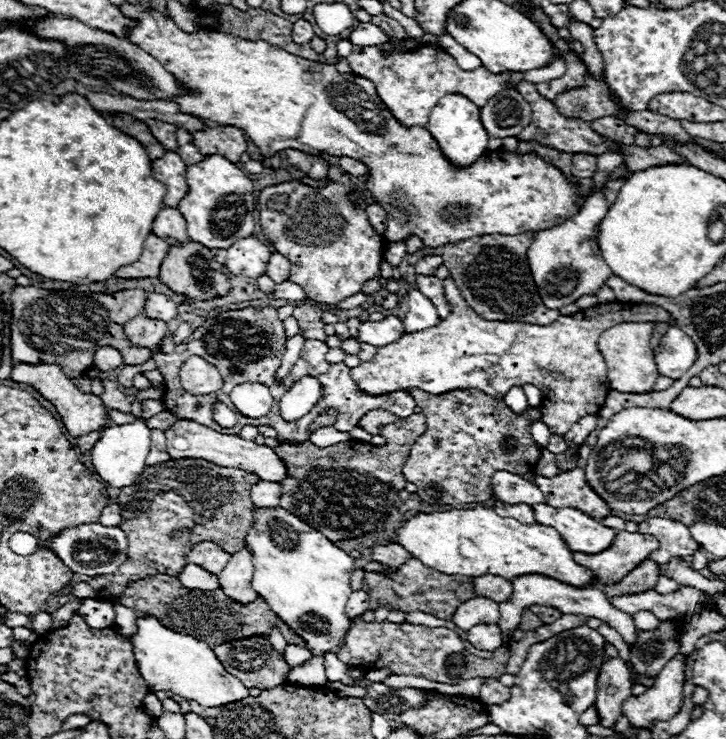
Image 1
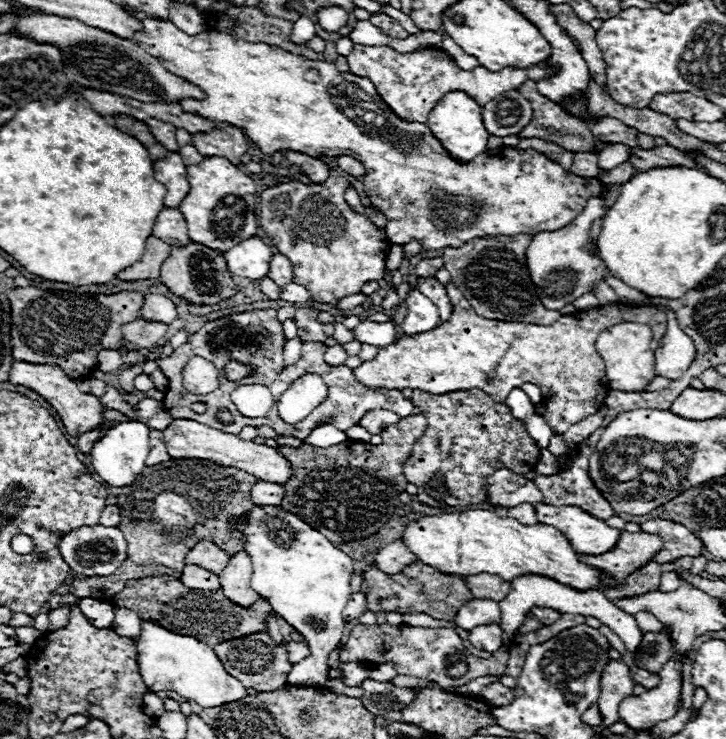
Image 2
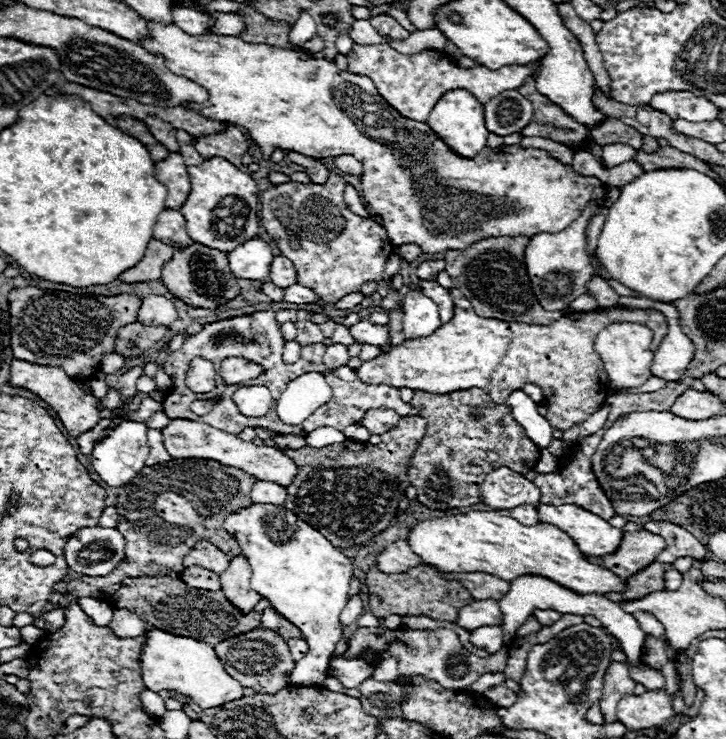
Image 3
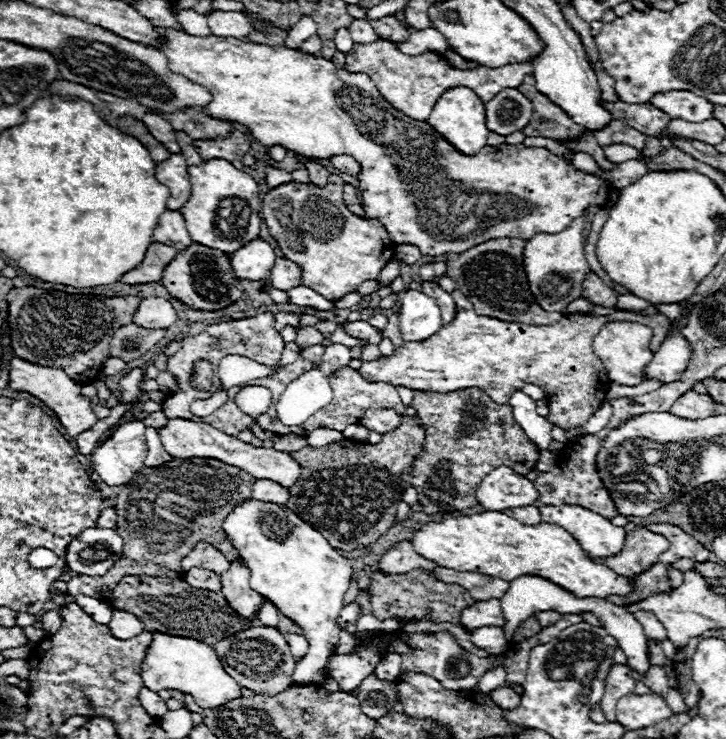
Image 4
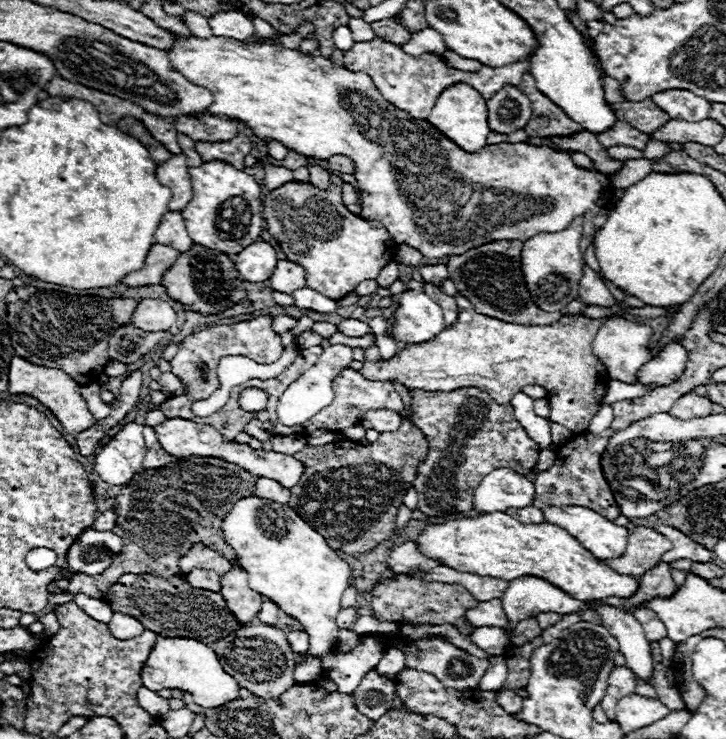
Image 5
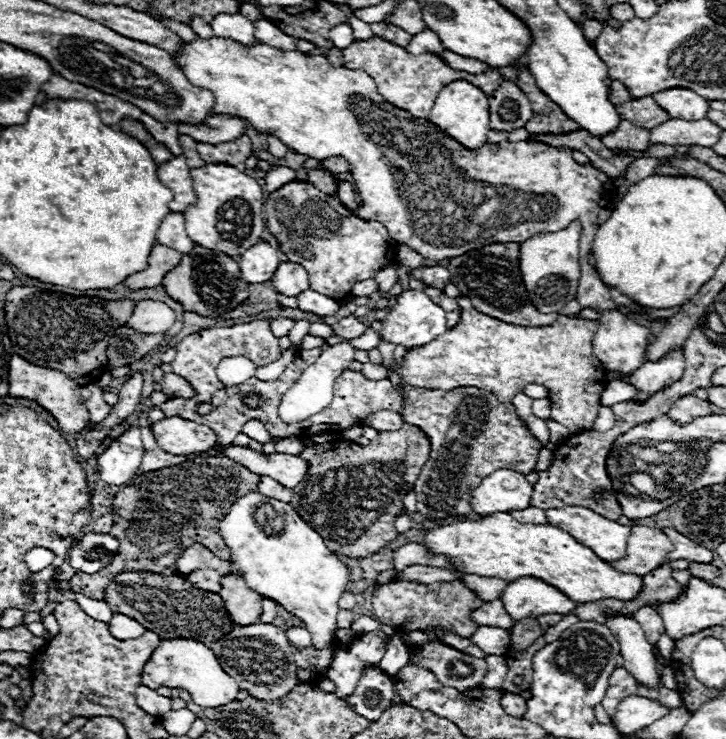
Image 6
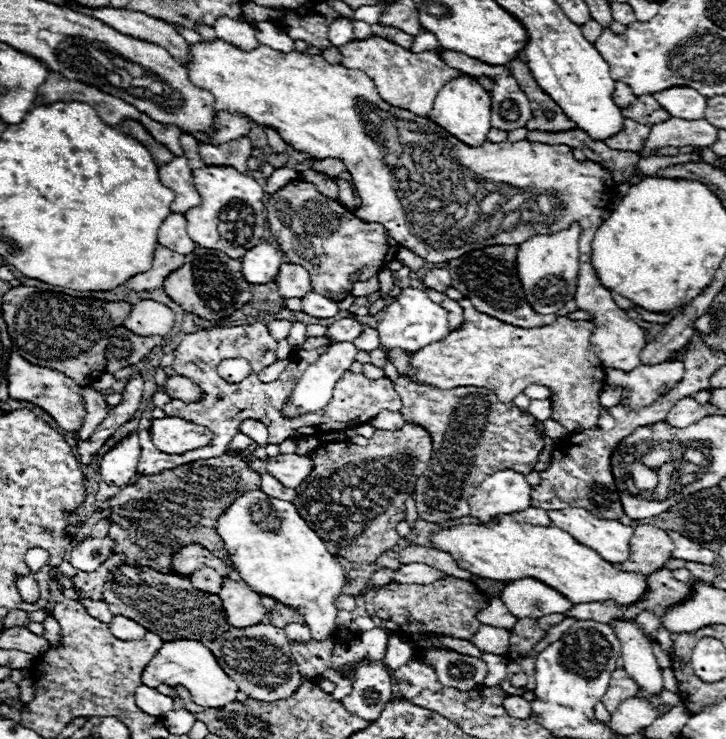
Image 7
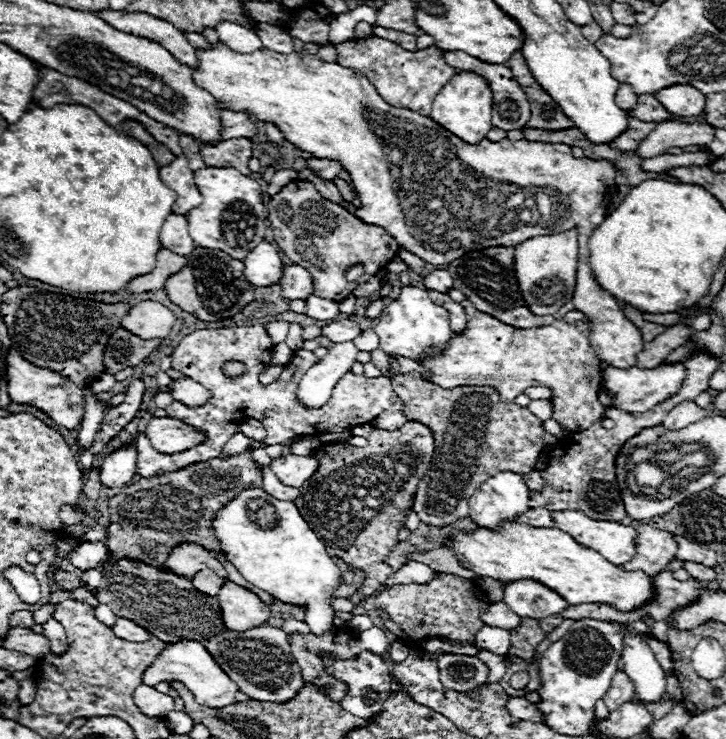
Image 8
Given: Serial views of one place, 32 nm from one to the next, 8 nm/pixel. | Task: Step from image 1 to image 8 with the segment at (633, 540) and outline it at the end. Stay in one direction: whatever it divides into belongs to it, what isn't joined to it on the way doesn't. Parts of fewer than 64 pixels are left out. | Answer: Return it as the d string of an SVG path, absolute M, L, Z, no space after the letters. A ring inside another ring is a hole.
M642 524L638 530L638 552L636 556L622 566L622 570L642 570L650 576L662 572L678 550L674 536L664 530L656 530L652 526Z

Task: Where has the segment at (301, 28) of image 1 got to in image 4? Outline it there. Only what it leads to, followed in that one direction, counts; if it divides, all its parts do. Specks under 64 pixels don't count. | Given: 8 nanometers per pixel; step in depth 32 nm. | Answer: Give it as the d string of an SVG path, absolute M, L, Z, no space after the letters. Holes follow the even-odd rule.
M302 18L292 30L290 30L290 34L286 36L286 48L294 48L294 50L298 50L300 48L300 44L304 42L304 40L308 40L310 36L314 36L316 34L316 24L310 20L310 18Z

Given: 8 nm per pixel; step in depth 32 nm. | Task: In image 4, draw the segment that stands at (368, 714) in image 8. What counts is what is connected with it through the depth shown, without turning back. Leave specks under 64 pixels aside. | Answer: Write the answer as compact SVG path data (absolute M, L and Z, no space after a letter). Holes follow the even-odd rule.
M370 674L356 688L356 698L360 702L360 710L364 714L370 714L370 718L378 720L396 706L398 690L394 682L378 680L376 674Z

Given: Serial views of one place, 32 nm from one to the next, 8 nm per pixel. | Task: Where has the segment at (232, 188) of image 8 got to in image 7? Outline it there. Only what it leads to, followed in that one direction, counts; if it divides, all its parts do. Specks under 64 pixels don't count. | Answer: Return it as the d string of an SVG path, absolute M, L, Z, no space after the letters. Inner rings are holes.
M204 166L192 170L192 176L194 186L202 196L202 202L200 206L190 208L184 214L190 238L198 246L222 250L230 254L230 258L242 258L250 248L258 246L268 228L264 210L264 190L260 188L260 184L246 174L240 174L232 166Z

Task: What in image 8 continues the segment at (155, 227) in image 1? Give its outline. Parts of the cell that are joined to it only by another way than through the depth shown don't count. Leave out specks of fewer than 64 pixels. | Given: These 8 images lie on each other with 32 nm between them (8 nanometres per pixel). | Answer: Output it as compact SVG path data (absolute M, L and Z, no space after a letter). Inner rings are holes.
M170 214L160 234L162 234L162 246L170 248L174 254L190 256L198 246L188 234L188 220L180 214Z

